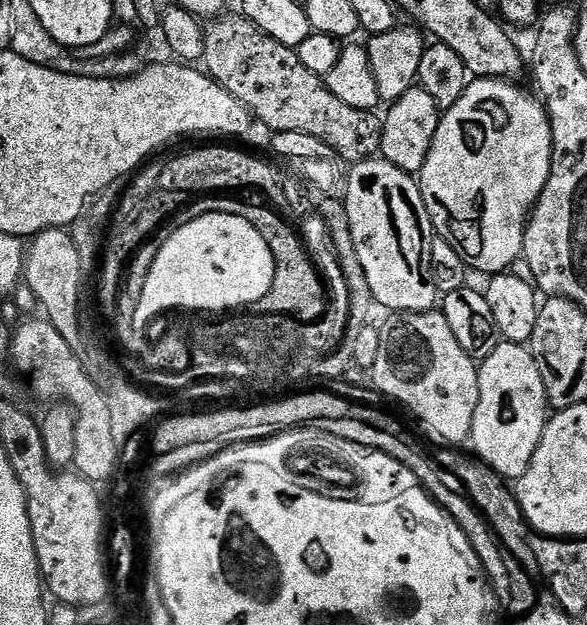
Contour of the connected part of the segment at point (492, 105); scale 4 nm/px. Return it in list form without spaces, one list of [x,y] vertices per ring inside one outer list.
[[[473,78],[468,84],[466,93],[462,93],[462,97],[452,108],[443,112],[440,116],[440,124],[438,125],[438,133],[434,133],[434,145],[430,145],[430,153],[426,157],[426,165],[420,171],[418,182],[420,192],[426,201],[426,209],[430,213],[430,221],[432,222],[433,232],[439,238],[446,241],[446,245],[450,245],[454,249],[454,253],[458,253],[458,257],[462,257],[465,267],[476,271],[488,271],[487,273],[504,273],[509,270],[508,267],[517,262],[521,258],[524,250],[524,228],[526,220],[536,202],[539,199],[542,189],[546,185],[546,181],[550,177],[550,169],[552,168],[552,122],[548,120],[548,113],[543,102],[538,101],[535,94],[527,95],[524,91],[516,88],[515,82],[507,79],[477,79]]]

